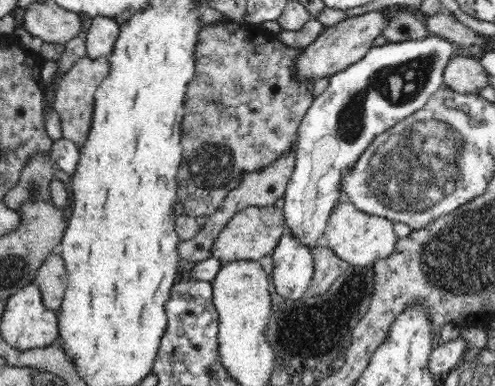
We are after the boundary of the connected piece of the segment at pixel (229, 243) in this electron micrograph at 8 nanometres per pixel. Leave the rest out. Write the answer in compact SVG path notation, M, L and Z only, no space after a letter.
M274 205L243 208L241 212L238 212L228 221L228 224L222 228L222 232L216 236L216 240L210 244L210 257L218 259L222 265L232 261L259 261L262 258L267 258L278 246L284 224L285 215Z

